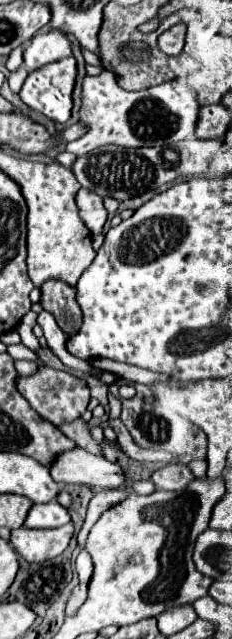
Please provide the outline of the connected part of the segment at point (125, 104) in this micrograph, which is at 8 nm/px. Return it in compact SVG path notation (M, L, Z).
M103 71L97 77L85 75L81 91L81 109L79 123L87 127L85 135L77 141L67 143L67 151L81 157L93 149L115 143L121 147L171 147L173 143L193 135L199 105L193 93L161 93L163 89L173 87L171 83L161 83L143 91L125 91L117 85L117 79L111 71Z

